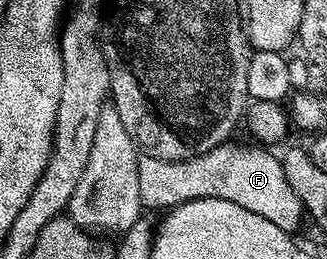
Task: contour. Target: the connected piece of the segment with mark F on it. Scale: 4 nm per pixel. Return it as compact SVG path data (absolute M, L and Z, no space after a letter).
M225 142L221 146L210 149L200 156L190 157L184 161L166 161L147 154L138 155L138 181L142 205L145 209L164 208L171 209L182 202L191 202L192 199L224 199L242 208L247 208L256 215L272 221L282 231L292 234L299 226L302 218L304 220L304 209L302 202L297 196L284 174L281 159L266 152L267 149L255 146L256 148L240 148L232 146L232 143Z

